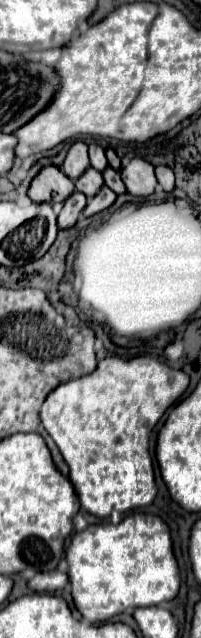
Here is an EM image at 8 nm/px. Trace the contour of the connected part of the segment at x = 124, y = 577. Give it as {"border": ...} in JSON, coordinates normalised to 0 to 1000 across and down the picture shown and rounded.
{"border":[[[642,806],[582,824],[572,821],[453,821],[353,840],[353,853],[323,862],[343,884],[343,918],[383,959],[433,975],[512,975],[572,962],[602,962],[692,950],[771,950],[841,944],[891,928],[891,890],[851,859],[851,837],[831,821],[761,806]]]}

